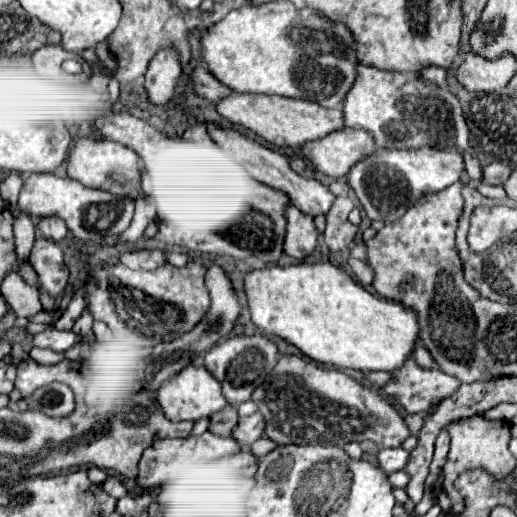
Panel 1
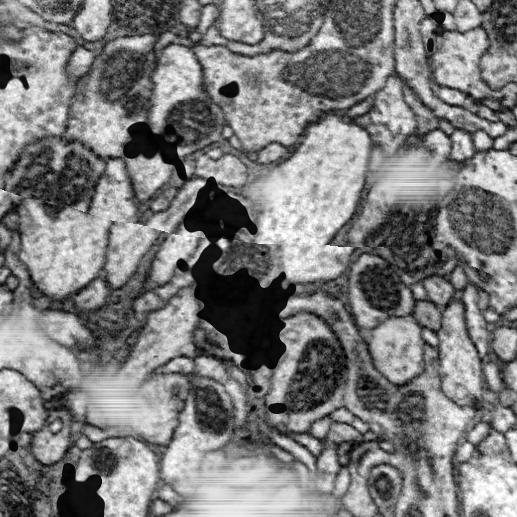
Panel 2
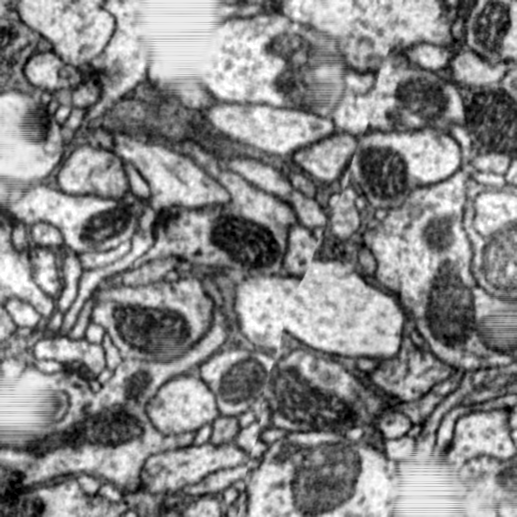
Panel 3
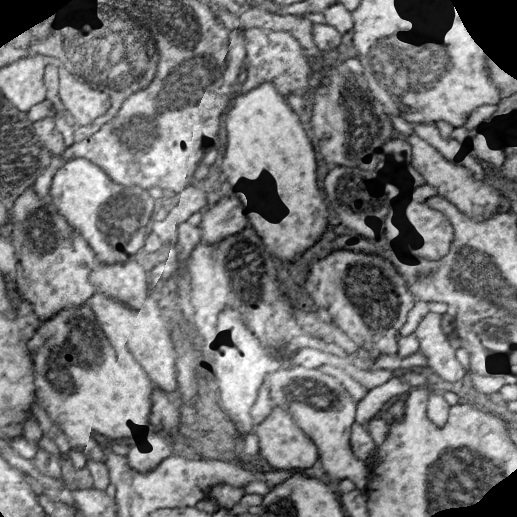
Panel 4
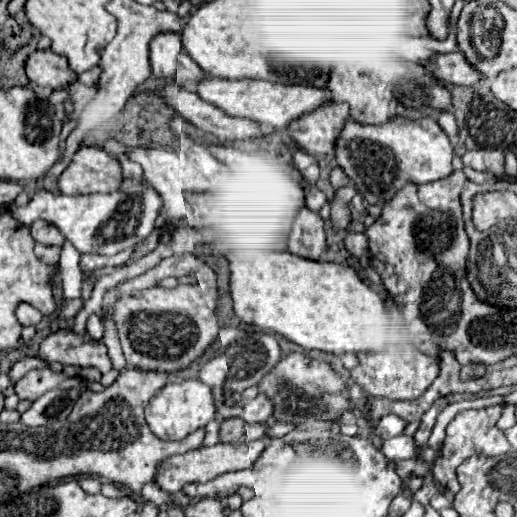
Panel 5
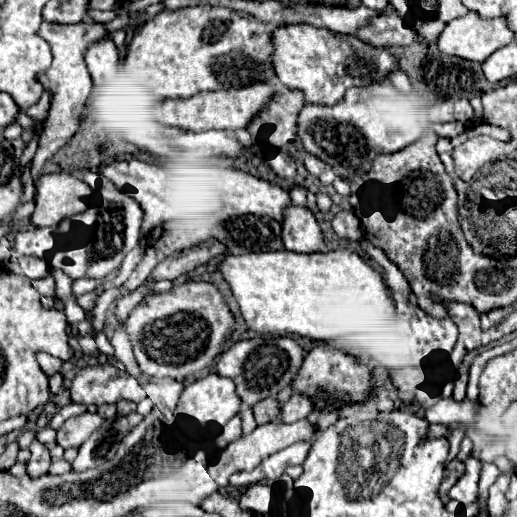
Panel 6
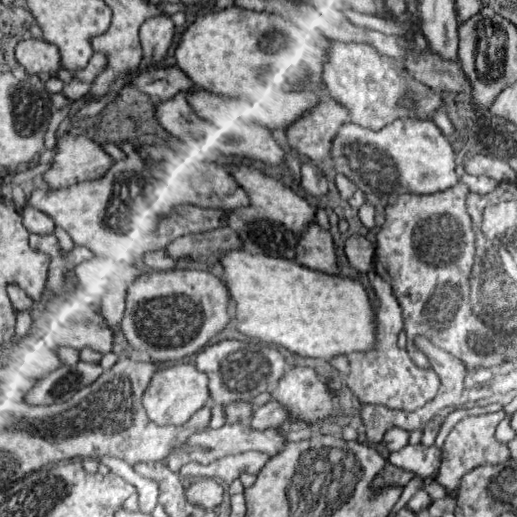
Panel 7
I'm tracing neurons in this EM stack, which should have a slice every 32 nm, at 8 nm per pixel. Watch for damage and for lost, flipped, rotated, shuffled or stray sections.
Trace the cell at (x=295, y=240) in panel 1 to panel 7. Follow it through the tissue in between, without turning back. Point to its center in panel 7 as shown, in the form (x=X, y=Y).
(x=315, y=251)

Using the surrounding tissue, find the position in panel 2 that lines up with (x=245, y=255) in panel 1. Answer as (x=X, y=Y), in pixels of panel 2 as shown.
(x=266, y=275)

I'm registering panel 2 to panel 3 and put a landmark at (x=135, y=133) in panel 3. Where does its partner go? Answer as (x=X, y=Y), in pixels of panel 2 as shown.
(x=121, y=364)

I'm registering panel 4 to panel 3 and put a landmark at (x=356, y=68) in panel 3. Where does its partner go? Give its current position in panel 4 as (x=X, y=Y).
(x=33, y=308)

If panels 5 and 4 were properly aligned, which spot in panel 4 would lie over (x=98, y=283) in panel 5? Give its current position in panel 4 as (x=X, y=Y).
(x=369, y=373)

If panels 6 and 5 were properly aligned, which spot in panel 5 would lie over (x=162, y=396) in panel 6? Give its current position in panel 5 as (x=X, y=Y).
(x=137, y=388)

